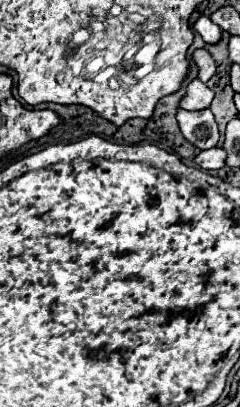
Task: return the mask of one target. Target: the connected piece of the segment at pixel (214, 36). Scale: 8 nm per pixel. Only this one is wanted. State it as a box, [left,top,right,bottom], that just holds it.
[193,17,223,45]

